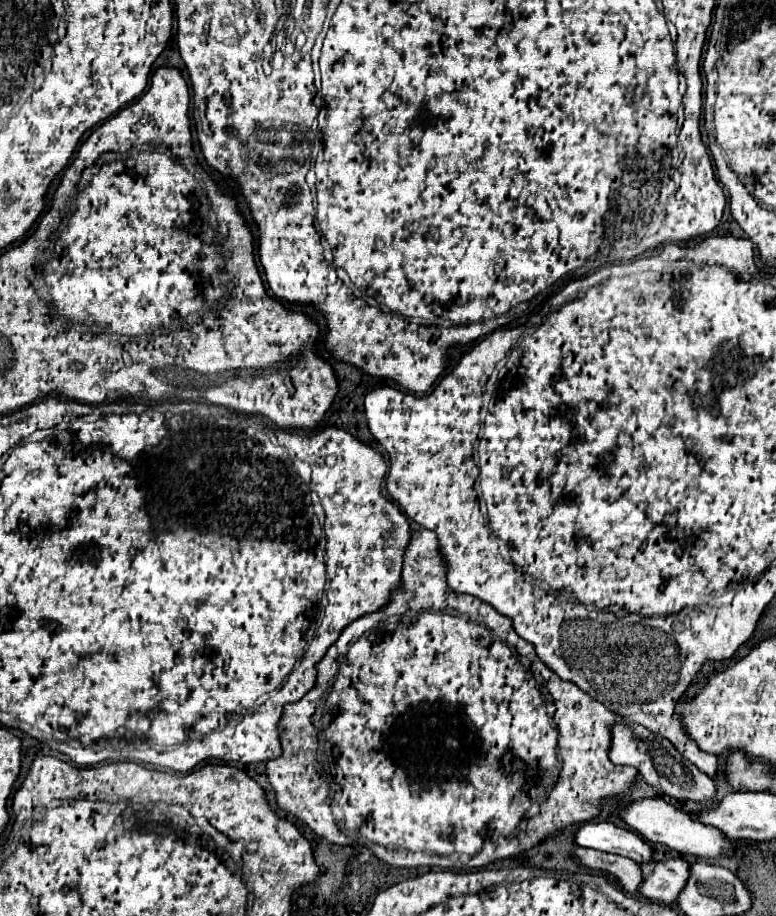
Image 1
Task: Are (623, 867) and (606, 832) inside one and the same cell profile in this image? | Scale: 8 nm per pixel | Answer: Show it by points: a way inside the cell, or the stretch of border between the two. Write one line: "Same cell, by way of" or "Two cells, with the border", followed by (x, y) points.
Two cells, with the border (578, 847), (590, 848), (596, 851), (624, 856), (625, 858), (630, 858), (631, 860), (634, 860), (637, 864), (642, 865), (642, 867), (645, 869)

